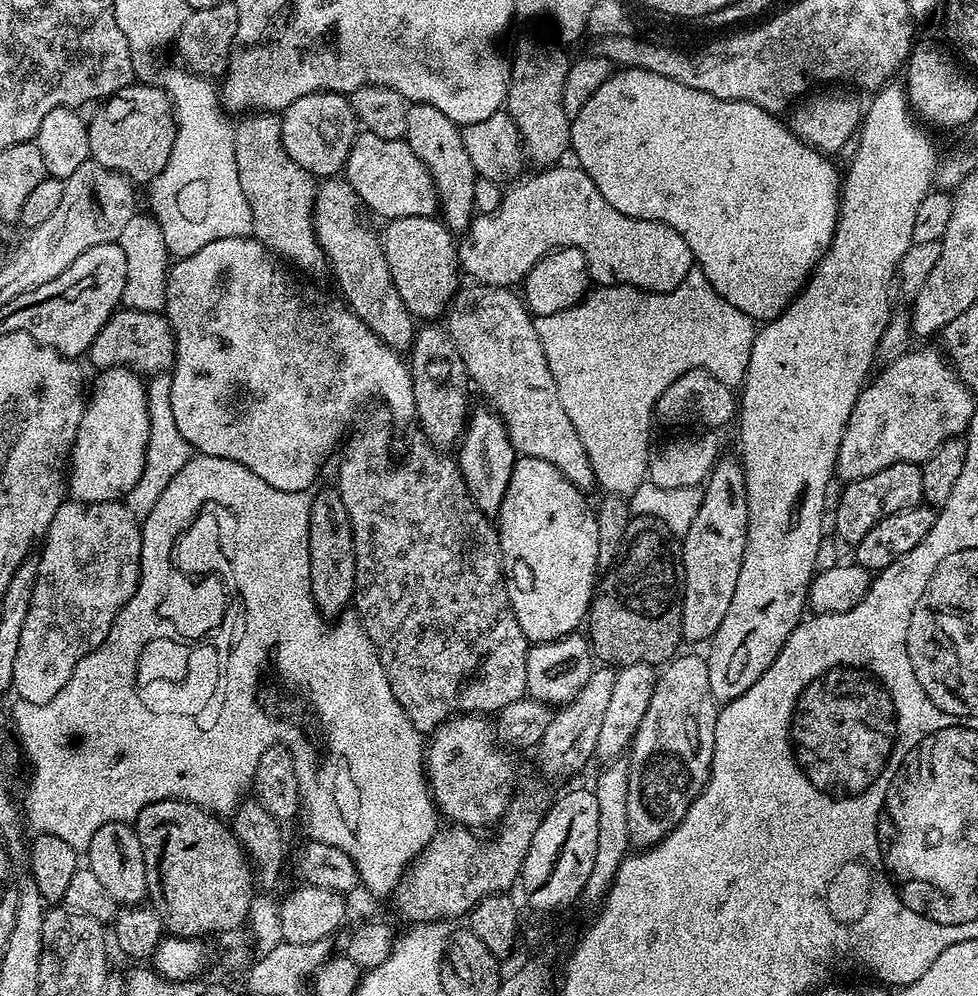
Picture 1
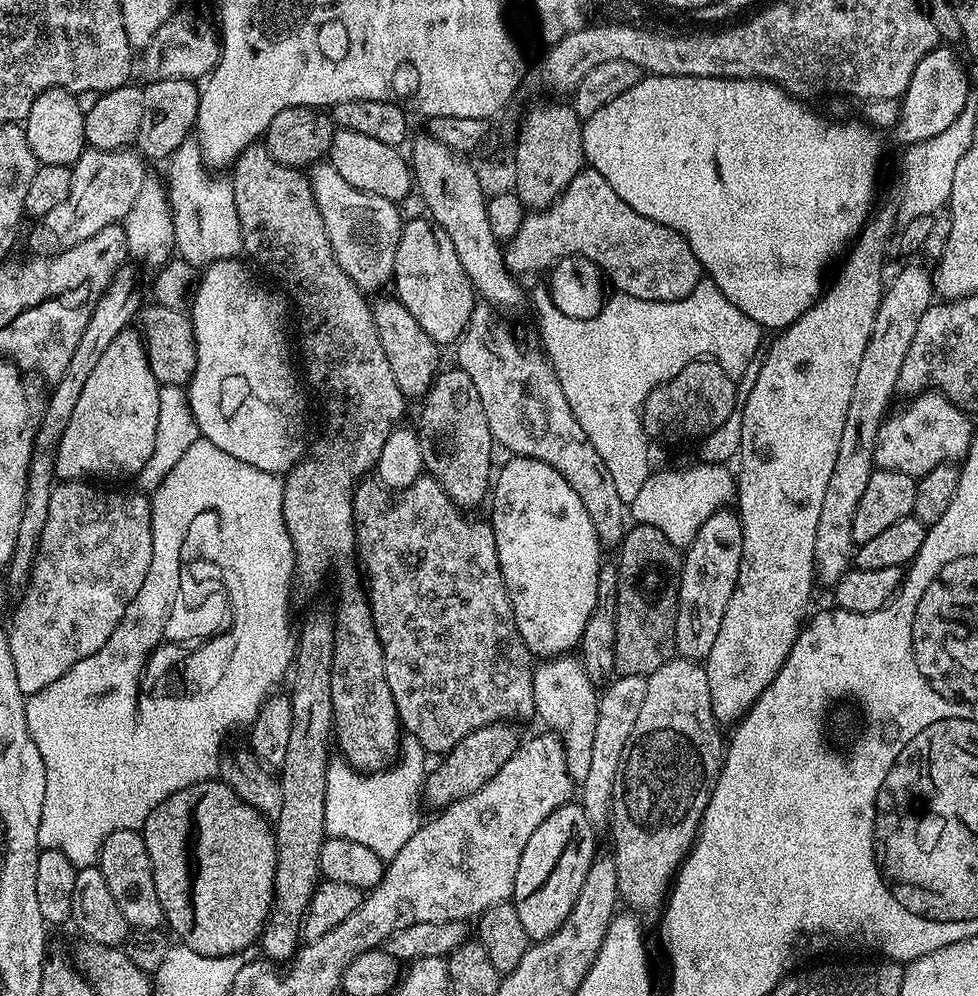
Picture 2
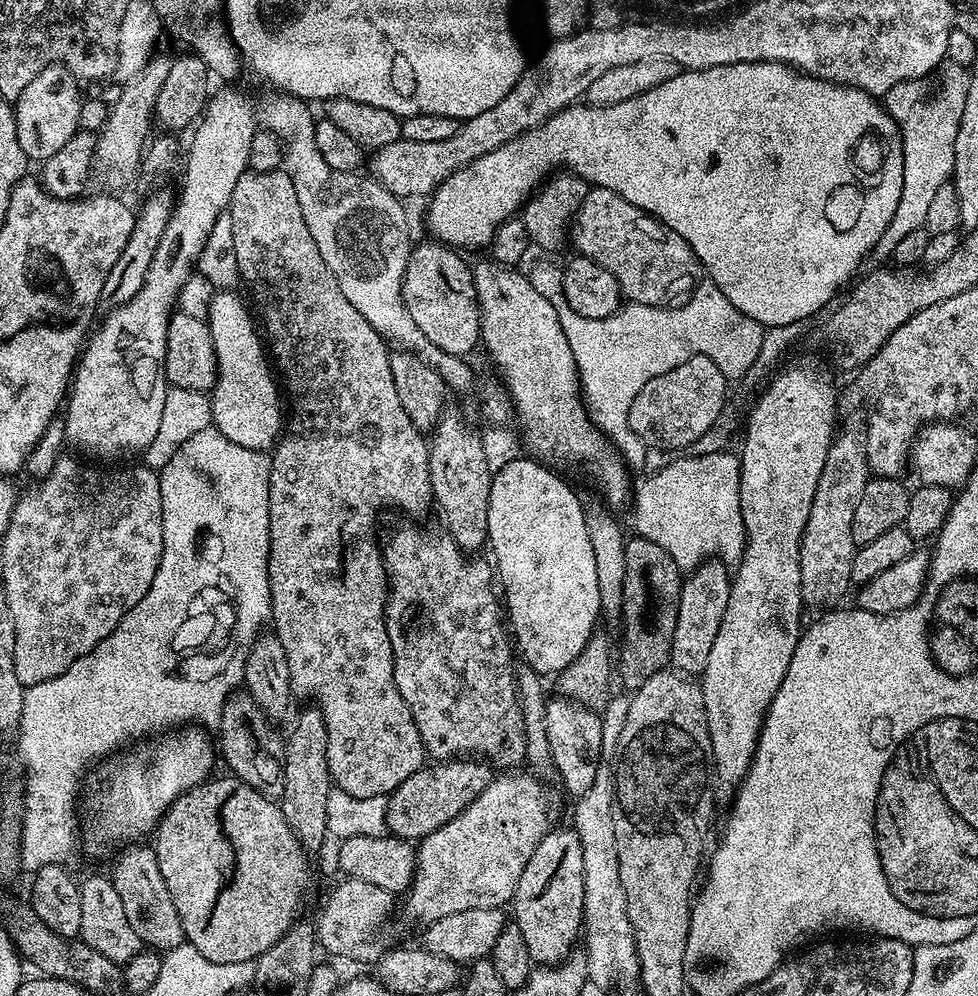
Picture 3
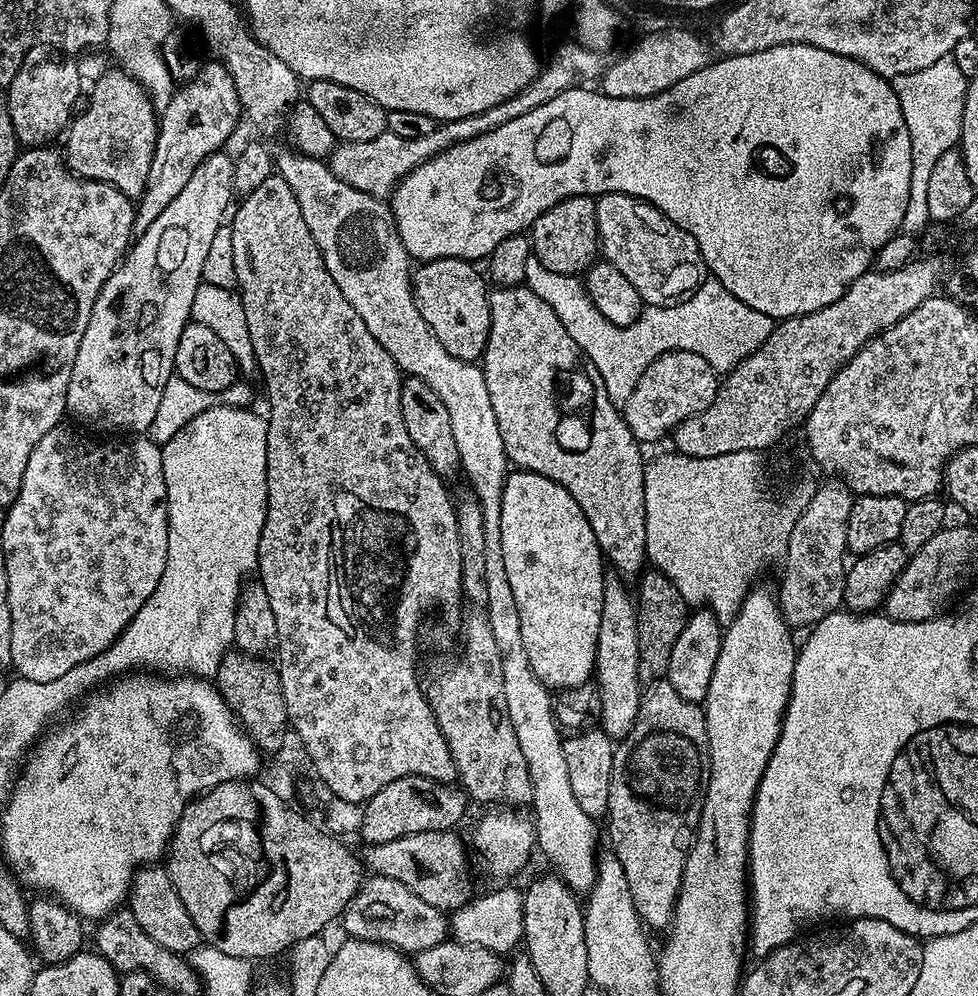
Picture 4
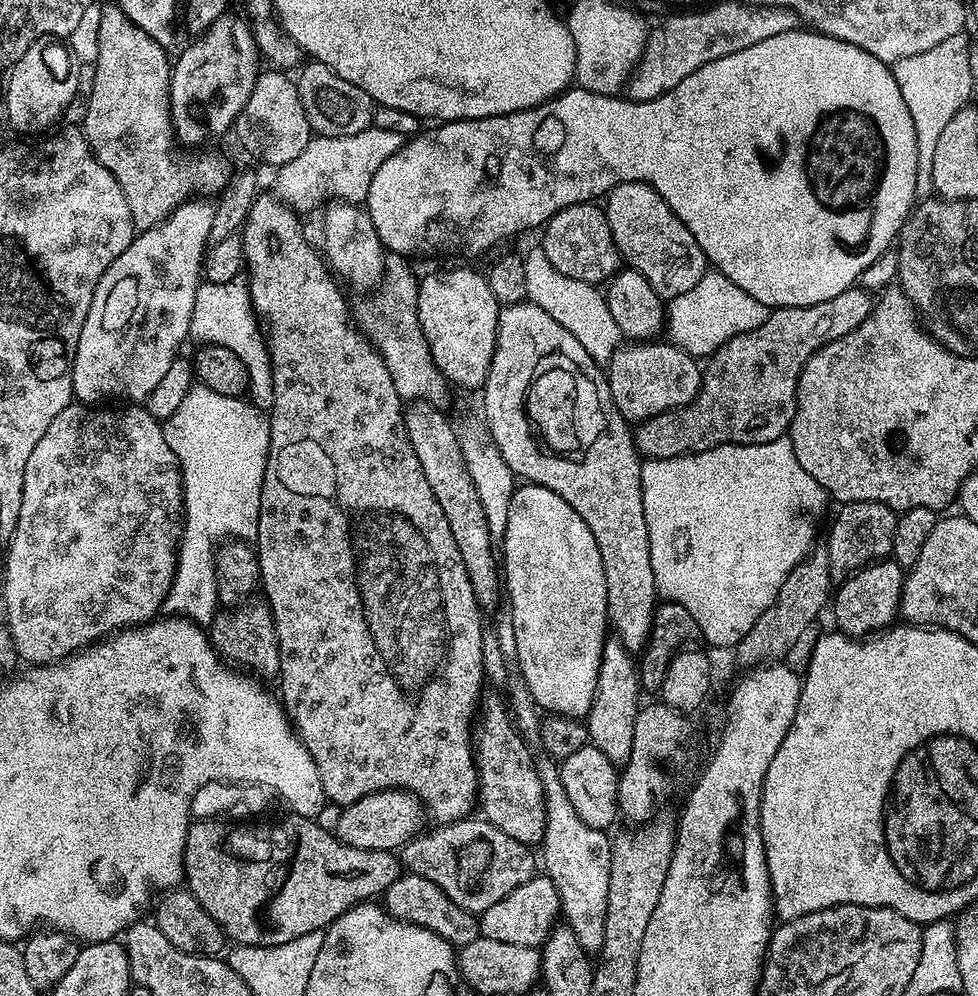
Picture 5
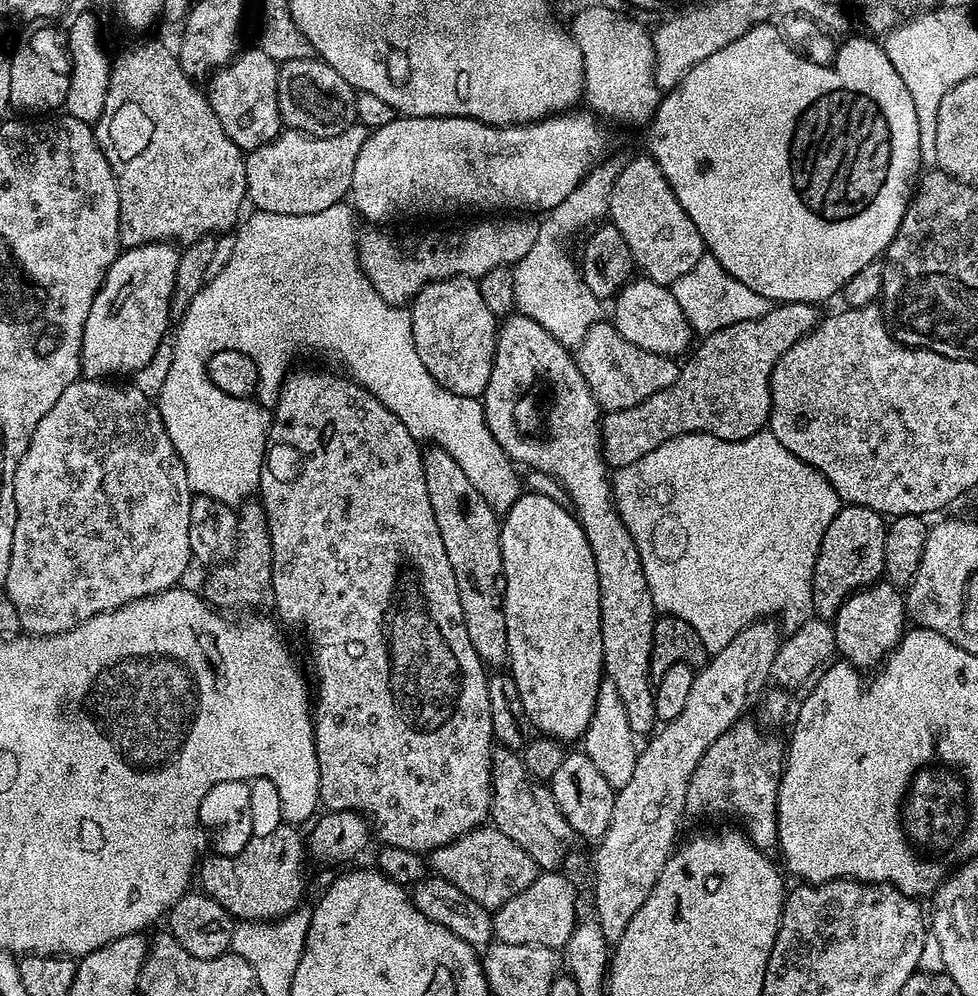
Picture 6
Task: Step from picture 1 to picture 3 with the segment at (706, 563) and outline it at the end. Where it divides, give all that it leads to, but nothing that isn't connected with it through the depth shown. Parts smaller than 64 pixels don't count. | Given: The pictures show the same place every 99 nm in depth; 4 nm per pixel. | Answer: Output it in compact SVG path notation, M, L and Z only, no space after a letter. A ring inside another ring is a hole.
M719 558L705 560L689 576L692 577L689 580L687 577L680 586L671 667L681 674L696 678L706 670L706 662L710 662L710 650L714 646L714 638L718 638L718 626L722 626L722 614L726 610L732 581L729 565Z

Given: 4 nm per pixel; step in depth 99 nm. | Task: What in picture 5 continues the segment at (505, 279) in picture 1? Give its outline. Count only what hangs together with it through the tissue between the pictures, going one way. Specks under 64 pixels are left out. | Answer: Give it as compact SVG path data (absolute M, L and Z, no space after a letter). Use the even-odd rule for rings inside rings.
M626 182L618 185L606 197L606 211L610 222L610 234L618 246L623 263L638 270L638 274L642 274L642 278L646 278L646 282L654 286L654 294L658 294L661 300L667 302L678 298L678 294L686 294L686 290L696 286L698 278L704 276L706 261L698 242L694 242L694 234L686 230L686 226L677 218L674 210L670 210L670 206L666 206L663 198L648 184Z

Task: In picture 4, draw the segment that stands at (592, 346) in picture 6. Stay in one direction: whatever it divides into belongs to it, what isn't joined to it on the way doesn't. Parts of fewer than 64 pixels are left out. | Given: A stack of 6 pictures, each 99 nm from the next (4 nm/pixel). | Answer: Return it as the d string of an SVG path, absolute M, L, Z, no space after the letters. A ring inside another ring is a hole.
M667 352L658 357L654 363L647 368L638 382L638 386L630 398L622 405L622 415L626 426L634 434L634 438L645 445L652 444L655 440L660 440L669 435L686 418L706 410L710 402L714 402L718 387L718 373L712 369L710 362L702 358L702 354L690 354L689 352Z

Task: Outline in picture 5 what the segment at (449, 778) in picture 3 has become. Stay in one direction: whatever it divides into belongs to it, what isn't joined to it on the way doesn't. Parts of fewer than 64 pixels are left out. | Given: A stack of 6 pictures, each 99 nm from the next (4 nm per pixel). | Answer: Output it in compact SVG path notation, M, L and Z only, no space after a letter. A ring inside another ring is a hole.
M383 788L380 792L366 794L366 798L358 798L358 802L343 805L334 835L346 846L358 846L358 850L390 852L403 849L425 827L423 819L420 799L414 793L402 788Z

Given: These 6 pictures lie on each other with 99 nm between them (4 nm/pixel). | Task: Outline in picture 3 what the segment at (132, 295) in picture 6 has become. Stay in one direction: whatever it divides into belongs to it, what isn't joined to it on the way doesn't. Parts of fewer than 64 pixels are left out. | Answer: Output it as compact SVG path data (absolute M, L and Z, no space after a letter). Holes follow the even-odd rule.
M224 86L221 92L211 93L204 114L191 133L192 145L188 148L188 161L184 164L184 185L180 188L180 200L178 196L170 222L166 222L166 230L162 230L162 242L158 242L158 250L154 250L154 262L150 262L150 270L146 274L146 282L142 282L142 290L138 290L138 294L134 294L130 302L111 309L105 315L108 317L101 322L100 329L98 324L91 333L79 357L66 397L68 416L64 420L67 443L76 444L77 453L89 452L100 460L128 456L131 452L143 454L158 434L162 405L166 402L170 387L168 379L164 377L168 323L177 307L180 291L193 276L198 258L202 254L202 246L206 246L206 238L210 230L214 230L214 222L218 222L218 218L227 213L238 178L242 178L242 174L249 171L250 142L258 131L257 109L252 109L246 93L232 87L236 86Z

